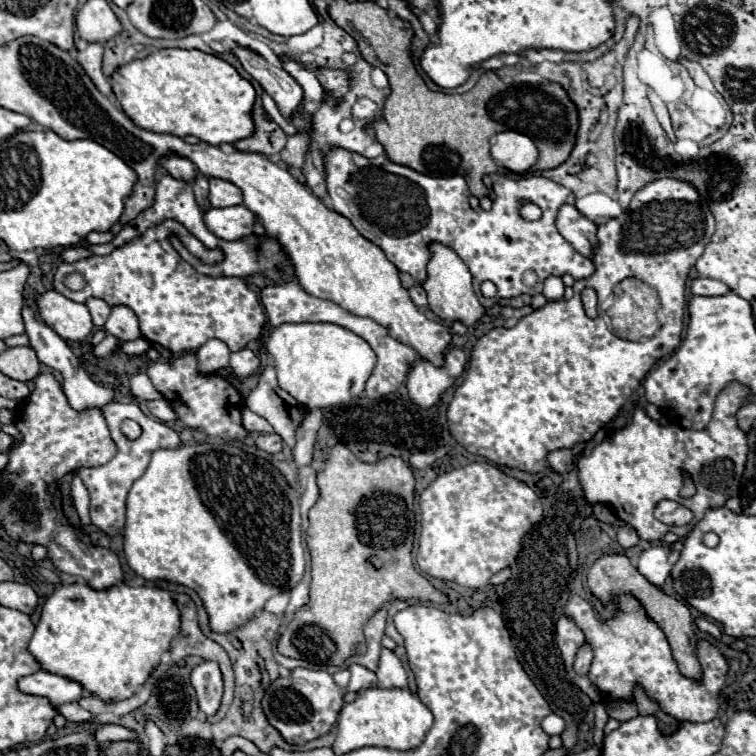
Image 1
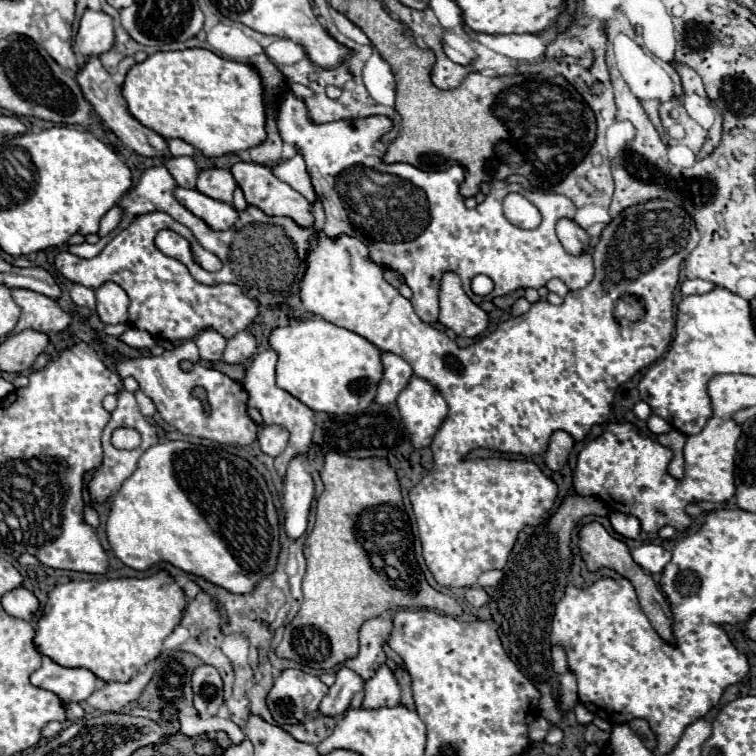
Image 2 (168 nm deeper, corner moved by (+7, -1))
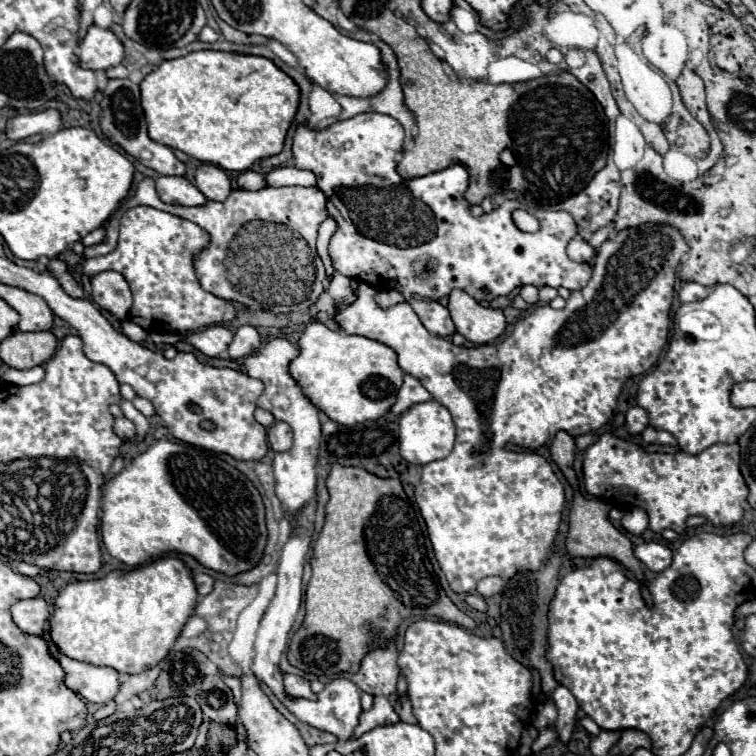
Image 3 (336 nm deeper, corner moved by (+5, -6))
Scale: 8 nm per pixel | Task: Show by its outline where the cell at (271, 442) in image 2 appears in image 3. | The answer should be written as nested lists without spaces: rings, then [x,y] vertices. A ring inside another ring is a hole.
[[[274,422],[268,428],[268,444],[276,454],[290,450],[290,446],[292,446],[292,430],[290,430],[290,426],[286,422]]]

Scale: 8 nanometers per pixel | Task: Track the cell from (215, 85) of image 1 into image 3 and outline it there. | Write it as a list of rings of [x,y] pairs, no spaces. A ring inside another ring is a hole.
[[[200,50],[176,60],[164,60],[156,66],[140,82],[140,96],[152,140],[168,148],[178,148],[200,162],[208,162],[224,170],[244,172],[256,160],[274,156],[282,150],[286,130],[298,108],[300,92],[294,80],[268,58]]]

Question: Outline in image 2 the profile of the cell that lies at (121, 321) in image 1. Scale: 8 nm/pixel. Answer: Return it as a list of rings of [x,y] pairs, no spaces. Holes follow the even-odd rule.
[[[106,281],[94,293],[96,293],[96,311],[104,323],[116,325],[128,319],[130,301],[120,285],[116,285],[114,281]]]

